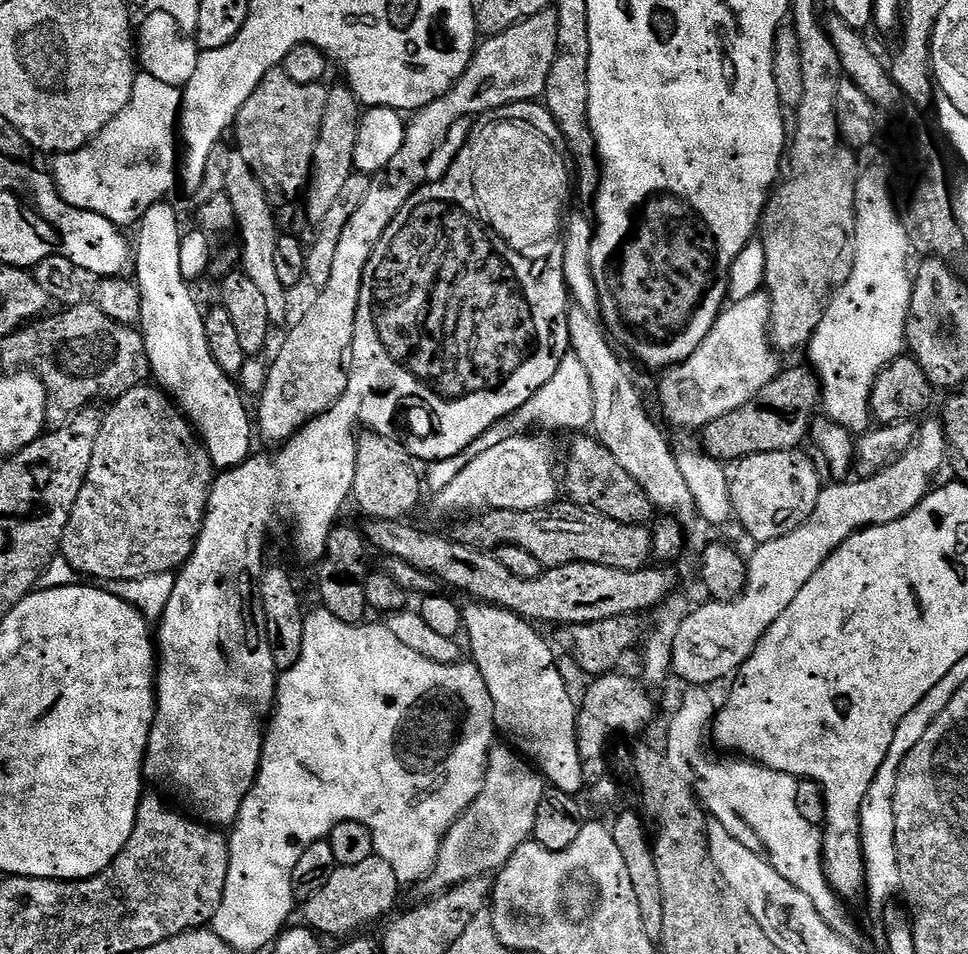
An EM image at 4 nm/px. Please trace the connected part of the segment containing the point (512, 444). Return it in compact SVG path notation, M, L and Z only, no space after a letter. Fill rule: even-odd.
M514 434L510 438L506 438L506 442L498 442L497 444L489 443L488 448L484 448L440 493L436 496L436 508L440 512L468 512L464 514L479 514L482 512L493 512L494 510L538 510L545 508L548 504L553 503L557 499L556 488L558 492L558 468L552 465L552 452L540 440L535 440L532 434Z

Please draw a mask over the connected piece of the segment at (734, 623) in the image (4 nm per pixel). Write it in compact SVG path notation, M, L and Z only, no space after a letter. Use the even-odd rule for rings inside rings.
M939 419L927 420L923 421L924 425L922 423L919 425L916 443L910 450L906 450L906 454L902 454L898 462L894 462L894 466L882 470L869 480L856 478L853 479L853 484L832 482L836 484L830 485L829 488L828 485L821 487L818 494L818 506L814 506L814 514L810 514L810 518L806 518L806 522L802 522L798 530L782 538L774 538L765 544L756 544L753 547L752 557L749 555L746 560L748 577L744 591L732 601L707 602L708 604L702 605L701 608L693 607L689 611L678 630L678 638L674 638L674 654L672 655L672 671L677 677L680 675L685 680L685 685L712 686L708 684L716 684L719 680L726 679L727 681L735 677L738 669L750 658L750 654L754 654L766 630L770 630L770 626L778 622L782 610L786 610L786 606L790 606L790 602L798 598L798 590L802 590L802 586L806 586L806 582L814 578L818 566L822 566L822 562L826 562L826 558L830 558L830 554L836 552L838 546L846 542L846 538L850 538L855 532L862 531L863 528L894 522L910 514L910 510L914 510L924 501L924 497L933 487L932 479L939 474L940 467L945 467L948 450L943 423Z

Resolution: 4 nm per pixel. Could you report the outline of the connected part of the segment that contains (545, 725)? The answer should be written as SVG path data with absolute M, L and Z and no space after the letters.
M470 602L463 607L464 634L472 650L471 661L482 674L486 688L494 702L494 716L497 731L510 740L508 741L525 759L537 768L545 781L557 791L579 795L584 784L585 761L580 756L577 744L578 704L573 700L566 682L554 662L551 646L535 632L533 623L522 617L500 608L495 604Z

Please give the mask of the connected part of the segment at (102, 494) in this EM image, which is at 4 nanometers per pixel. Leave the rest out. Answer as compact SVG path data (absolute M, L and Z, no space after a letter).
M151 383L139 384L111 402L112 409L105 411L100 421L98 442L94 442L94 458L90 458L86 482L62 534L59 555L64 556L81 577L93 576L96 582L175 573L190 558L204 525L214 479L212 459L188 417L159 387Z

